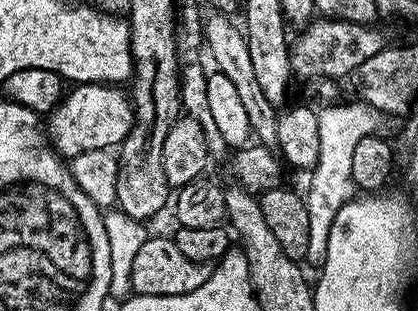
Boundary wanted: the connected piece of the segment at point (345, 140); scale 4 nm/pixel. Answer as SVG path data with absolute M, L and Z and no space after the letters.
M356 102L357 104L333 104L330 108L320 109L317 112L317 121L319 122L319 158L317 159L317 165L311 169L311 175L313 176L309 180L309 192L307 191L307 196L310 201L313 200L337 200L336 202L344 202L346 200L354 199L355 196L355 185L353 183L353 179L350 178L351 174L351 154L355 154L355 146L359 143L363 138L367 138L368 136L374 135L378 131L377 128L381 124L381 120L383 120L382 113L378 112L376 108L373 108L367 103L364 102Z

